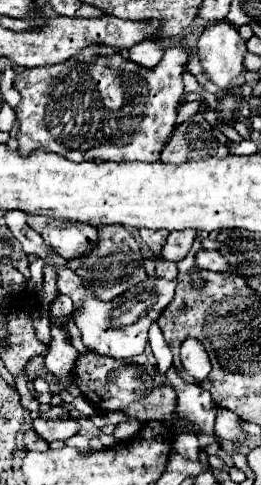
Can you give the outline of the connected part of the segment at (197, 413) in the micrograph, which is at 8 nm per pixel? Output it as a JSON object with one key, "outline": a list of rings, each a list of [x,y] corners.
{"outline":[[[170,368],[166,372],[170,384],[174,386],[176,394],[178,394],[178,406],[176,406],[176,414],[186,420],[186,422],[194,422],[196,426],[200,426],[198,432],[198,440],[200,446],[214,442],[214,420],[216,420],[216,404],[212,402],[212,396],[198,384],[190,384],[186,380],[182,380],[178,376],[178,372],[174,368]]]}

